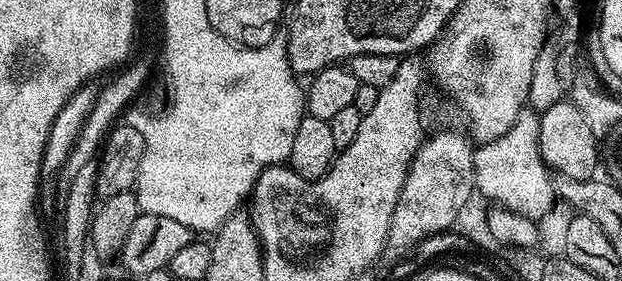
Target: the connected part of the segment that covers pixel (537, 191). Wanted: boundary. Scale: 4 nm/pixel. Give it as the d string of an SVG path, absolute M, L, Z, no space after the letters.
M523 108L512 129L496 141L479 144L475 148L473 159L474 184L479 196L535 221L549 216L558 199L549 168L539 153L540 119L541 116L535 109Z

